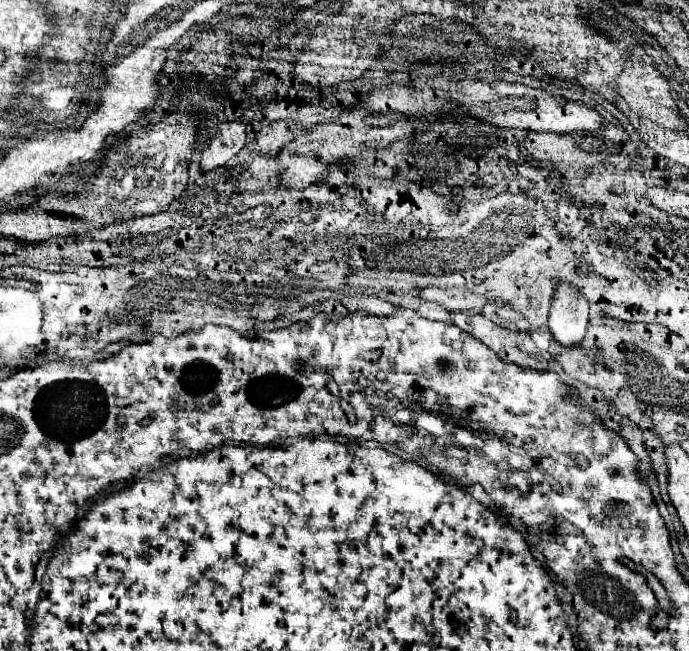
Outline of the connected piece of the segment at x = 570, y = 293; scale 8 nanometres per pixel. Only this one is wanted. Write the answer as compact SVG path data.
M560 281L556 285L548 327L558 343L570 347L578 345L584 339L590 309L588 305L588 299L572 283Z

